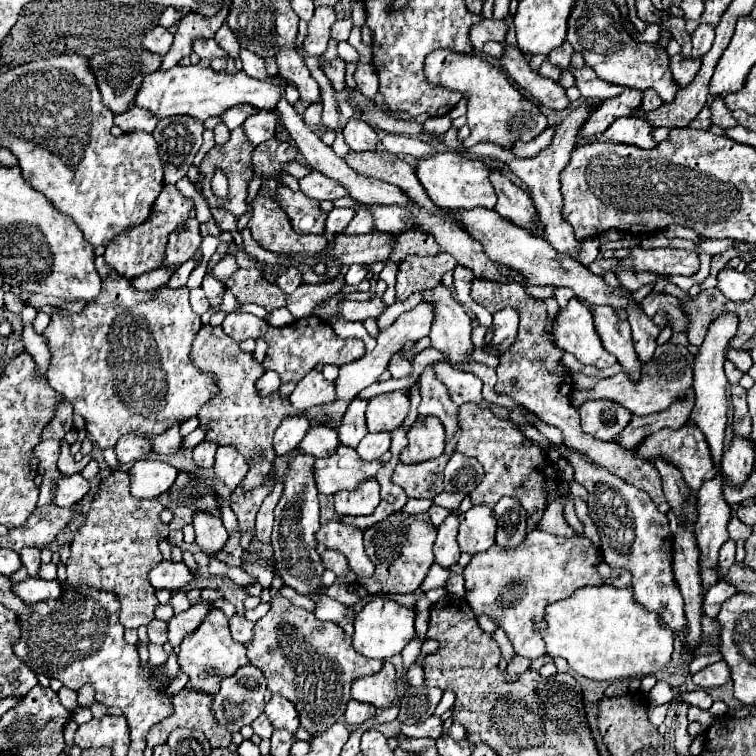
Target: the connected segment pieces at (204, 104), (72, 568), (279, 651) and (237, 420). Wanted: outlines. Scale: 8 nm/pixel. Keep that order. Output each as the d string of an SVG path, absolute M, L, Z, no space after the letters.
M176 65L168 71L154 71L144 75L142 89L136 95L134 105L150 109L158 119L170 115L190 115L194 119L206 121L208 117L222 115L226 109L234 105L252 105L256 109L274 109L278 99L284 97L284 85L274 83L272 79L252 79L244 71L238 73L218 73L212 67L202 65Z
M112 471L106 481L102 481L100 489L94 495L94 501L90 505L90 511L86 515L84 525L74 533L74 541L70 543L70 559L66 563L68 567L68 583L76 585L80 581L86 581L90 587L114 591L122 603L120 609L120 623L126 629L138 629L142 625L148 625L154 619L154 609L160 605L156 599L156 591L148 581L148 573L152 567L156 567L162 561L162 553L158 549L158 543L168 537L168 525L160 521L162 503L158 499L136 499L130 495L130 479L126 471Z
M276 577L270 589L270 611L266 617L256 621L254 637L246 647L246 655L250 664L264 673L268 689L286 697L298 707L300 727L306 729L308 735L316 735L324 731L324 727L330 727L330 723L342 719L350 701L352 683L356 679L376 675L382 669L384 661L368 659L354 651L350 639L344 637L344 631L336 623L318 621L312 613L292 605L278 593L278 587L280 579Z
M202 325L194 343L192 343L192 363L200 371L216 371L218 393L200 409L200 425L208 427L206 439L216 441L218 445L236 447L250 465L248 479L242 481L242 491L256 489L266 481L274 479L272 463L276 453L272 449L272 437L280 421L288 415L294 415L294 407L288 399L280 397L280 393L272 393L260 397L256 391L256 381L264 375L260 371L260 363L252 359L252 353L244 353L234 339L230 339L220 327Z

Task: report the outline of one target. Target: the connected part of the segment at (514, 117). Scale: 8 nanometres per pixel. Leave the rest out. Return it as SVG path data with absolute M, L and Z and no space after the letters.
M448 49L434 51L426 57L426 79L430 83L448 87L452 91L460 91L462 95L468 95L468 127L470 135L464 139L466 147L472 147L476 143L496 143L504 149L514 147L518 141L532 141L540 131L548 127L546 117L542 111L528 99L520 95L520 91L506 79L506 73L490 63L484 63L480 55L460 55Z

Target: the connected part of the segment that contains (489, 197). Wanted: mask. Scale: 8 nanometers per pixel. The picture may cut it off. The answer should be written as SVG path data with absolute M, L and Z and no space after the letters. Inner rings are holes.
M434 153L416 165L416 177L426 189L428 197L442 209L474 209L474 207L484 207L484 209L494 209L496 205L496 193L492 183L488 181L490 169L484 161L480 159L470 159L460 153Z

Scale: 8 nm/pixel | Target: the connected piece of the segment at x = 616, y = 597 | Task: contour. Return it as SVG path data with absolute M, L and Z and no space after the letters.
M580 587L568 599L548 605L544 621L546 653L566 659L572 671L592 681L634 679L656 673L668 665L674 651L672 631L664 629L656 615L634 603L630 587Z

